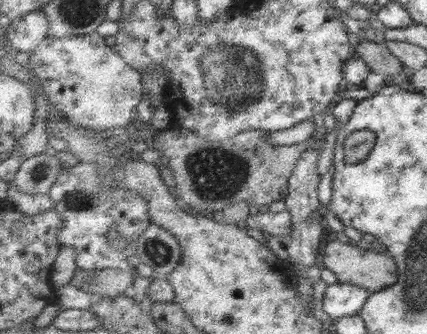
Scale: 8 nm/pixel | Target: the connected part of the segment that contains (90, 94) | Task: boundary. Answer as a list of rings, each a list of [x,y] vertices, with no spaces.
[[[97,32],[73,38],[47,38],[29,53],[29,64],[50,102],[72,125],[95,131],[126,129],[144,100],[142,74],[129,66]]]

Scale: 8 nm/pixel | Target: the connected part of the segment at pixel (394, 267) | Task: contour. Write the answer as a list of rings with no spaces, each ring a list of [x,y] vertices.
[[[334,237],[328,240],[321,261],[335,274],[338,283],[353,283],[369,292],[384,291],[399,282],[398,263],[388,253],[352,246]]]

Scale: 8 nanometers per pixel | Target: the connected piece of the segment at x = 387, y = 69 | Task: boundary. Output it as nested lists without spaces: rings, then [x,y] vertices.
[[[361,40],[357,46],[359,58],[365,60],[367,67],[373,70],[374,74],[394,75],[403,73],[404,65],[401,63],[385,44],[375,44]]]

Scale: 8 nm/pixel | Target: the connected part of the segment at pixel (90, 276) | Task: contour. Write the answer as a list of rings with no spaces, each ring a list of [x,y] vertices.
[[[78,267],[71,285],[97,294],[101,298],[116,297],[125,292],[130,286],[133,287],[136,276],[133,269],[102,268],[101,270],[83,270]]]

